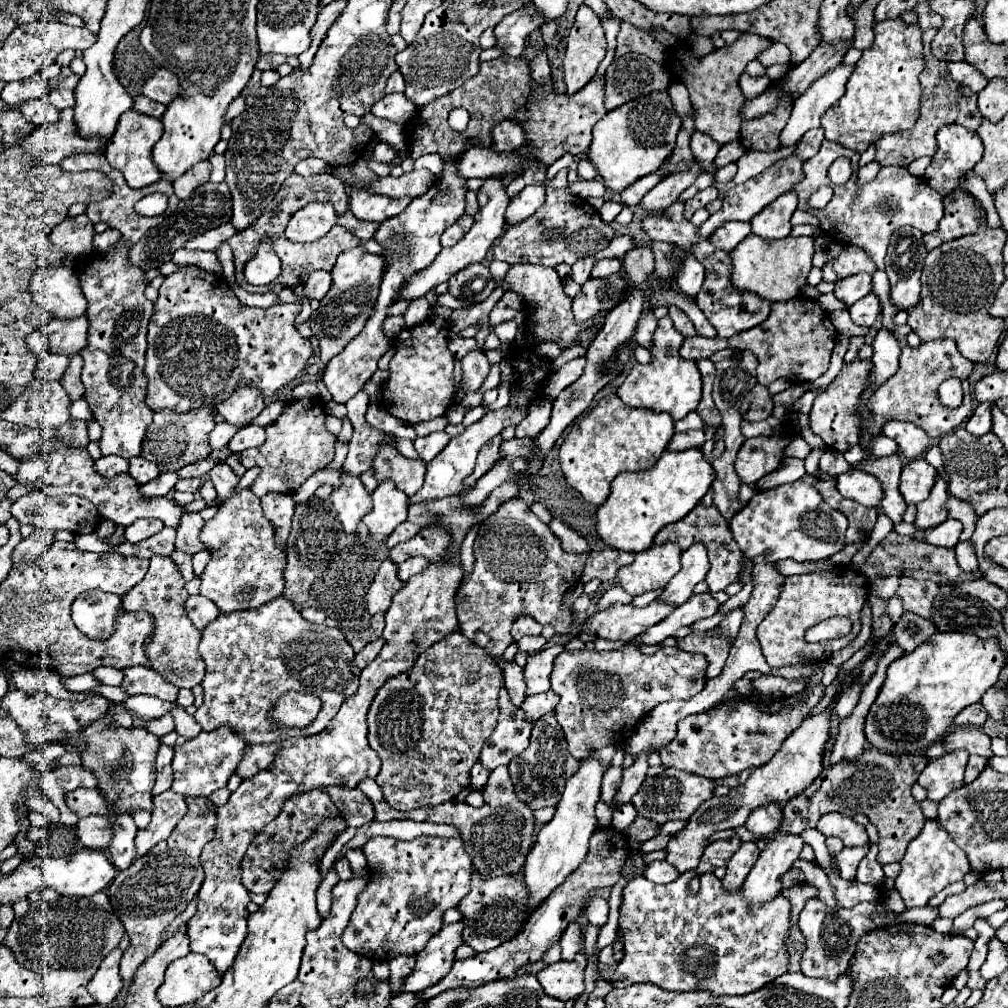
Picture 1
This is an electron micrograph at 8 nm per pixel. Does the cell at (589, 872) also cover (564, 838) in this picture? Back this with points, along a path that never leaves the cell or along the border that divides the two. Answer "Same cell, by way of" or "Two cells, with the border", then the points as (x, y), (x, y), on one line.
Two cells, with the border (528, 915), (531, 915), (551, 895), (553, 890), (564, 884), (565, 880), (584, 863), (589, 851), (591, 836), (598, 827)

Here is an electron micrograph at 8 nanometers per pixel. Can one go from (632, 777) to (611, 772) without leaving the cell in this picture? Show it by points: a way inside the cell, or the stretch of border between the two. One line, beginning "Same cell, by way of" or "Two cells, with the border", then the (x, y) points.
Two cells, with the border (610, 805), (613, 803), (613, 798), (616, 796), (617, 790), (621, 785), (623, 770)

